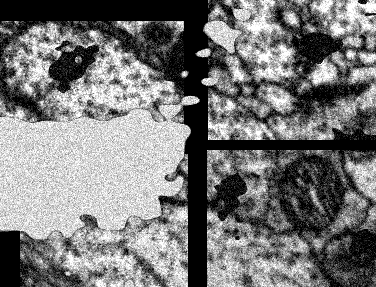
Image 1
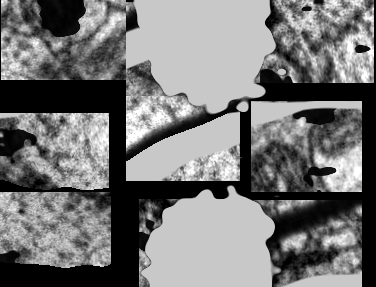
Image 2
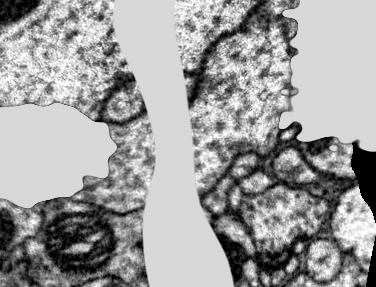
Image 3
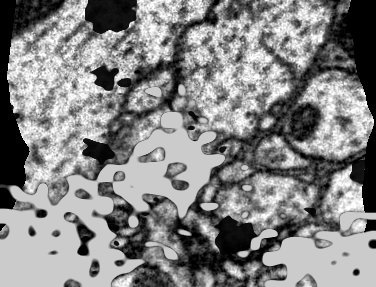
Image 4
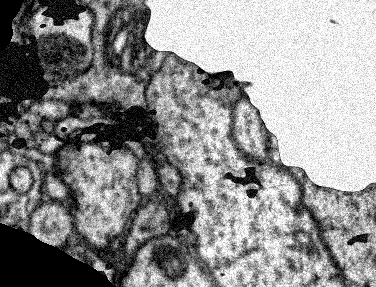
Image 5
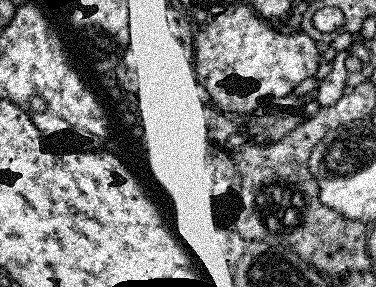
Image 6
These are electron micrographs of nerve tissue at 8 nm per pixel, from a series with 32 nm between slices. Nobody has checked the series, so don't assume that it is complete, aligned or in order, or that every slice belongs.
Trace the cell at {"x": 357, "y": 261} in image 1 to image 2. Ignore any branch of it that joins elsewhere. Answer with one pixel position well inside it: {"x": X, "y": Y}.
{"x": 99, "y": 60}

